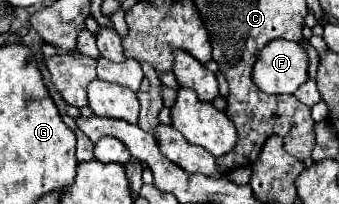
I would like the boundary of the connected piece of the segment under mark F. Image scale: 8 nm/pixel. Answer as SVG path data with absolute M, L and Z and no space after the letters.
M273 40L253 64L253 82L267 94L293 94L307 80L307 52L289 40Z

